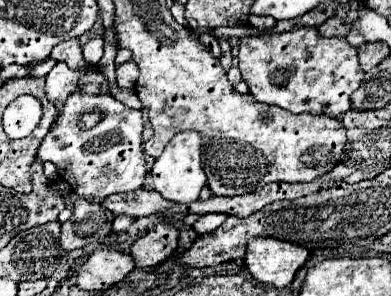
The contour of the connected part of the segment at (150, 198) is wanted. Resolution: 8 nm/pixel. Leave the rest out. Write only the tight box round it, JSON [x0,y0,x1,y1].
[103,189,175,219]

